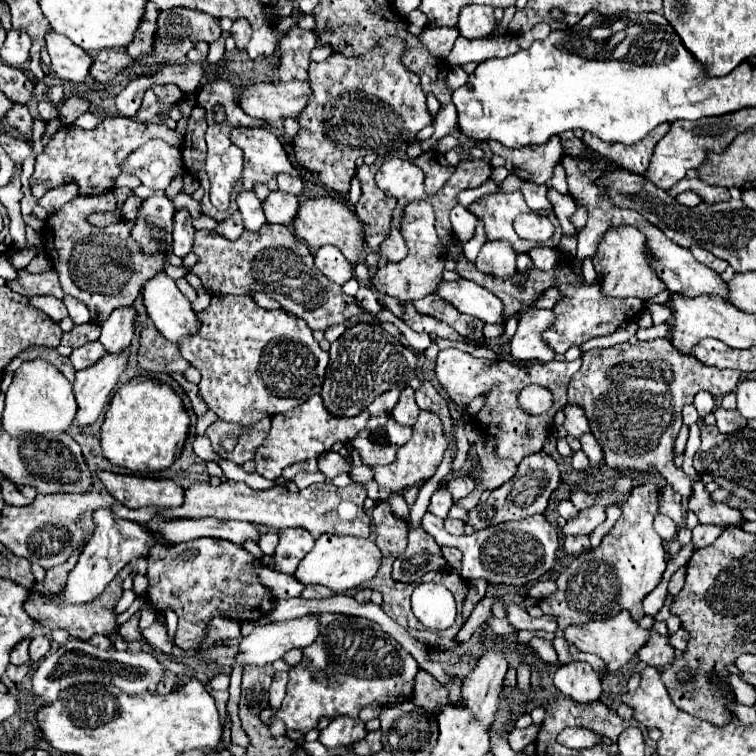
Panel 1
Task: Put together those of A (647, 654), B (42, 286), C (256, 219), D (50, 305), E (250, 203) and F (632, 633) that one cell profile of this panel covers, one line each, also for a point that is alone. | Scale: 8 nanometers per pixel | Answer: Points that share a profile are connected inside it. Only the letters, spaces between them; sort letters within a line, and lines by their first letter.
A
B
C E
D
F

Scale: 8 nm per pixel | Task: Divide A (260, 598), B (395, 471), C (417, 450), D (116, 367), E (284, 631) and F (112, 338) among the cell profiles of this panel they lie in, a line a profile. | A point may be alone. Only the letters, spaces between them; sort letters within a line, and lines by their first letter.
A
B C
D
E
F

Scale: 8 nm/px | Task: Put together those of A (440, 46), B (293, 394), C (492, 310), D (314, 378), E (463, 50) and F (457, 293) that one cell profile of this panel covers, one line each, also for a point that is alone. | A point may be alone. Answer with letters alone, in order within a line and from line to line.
A
B D
C F
E

